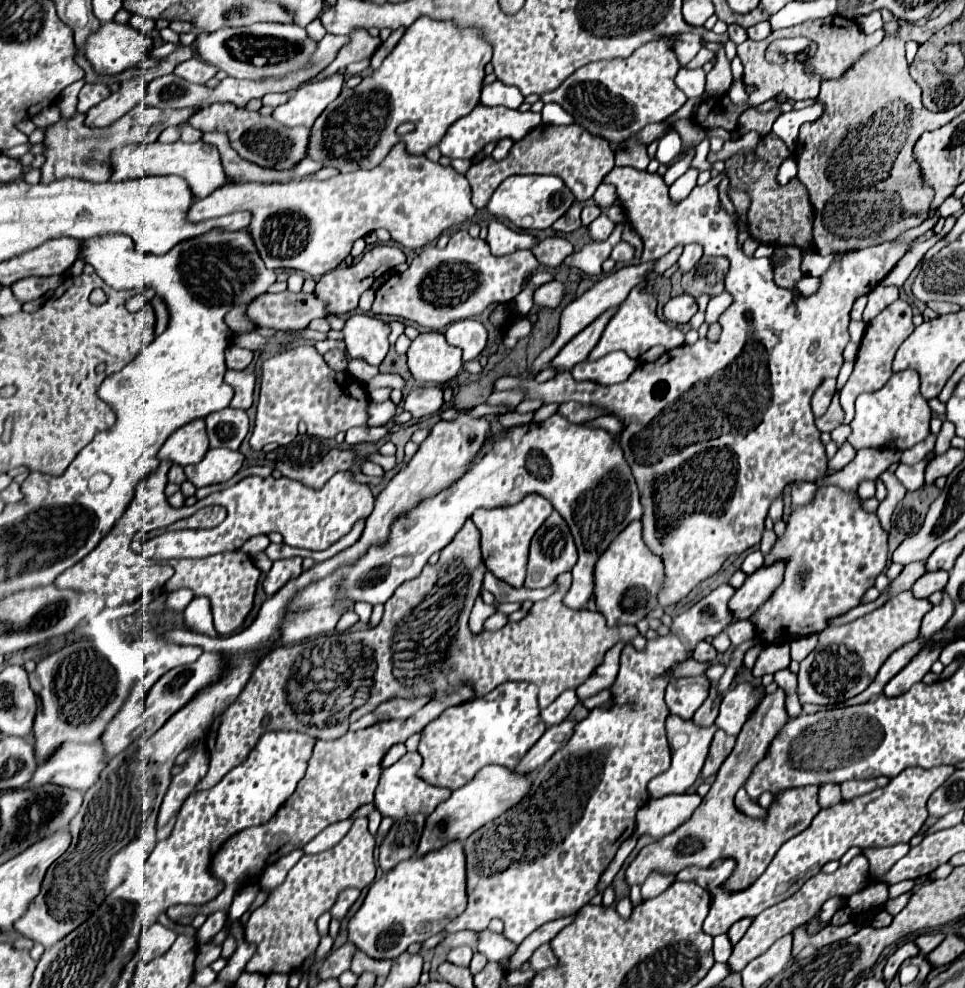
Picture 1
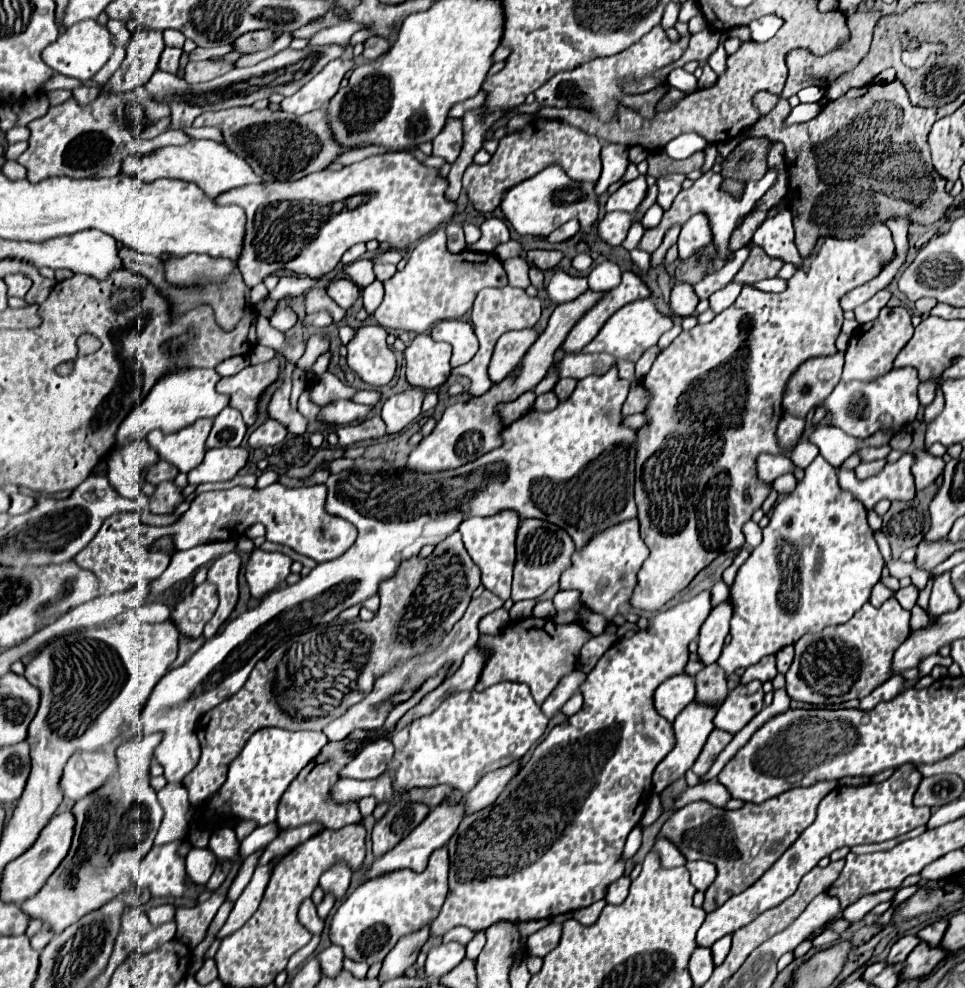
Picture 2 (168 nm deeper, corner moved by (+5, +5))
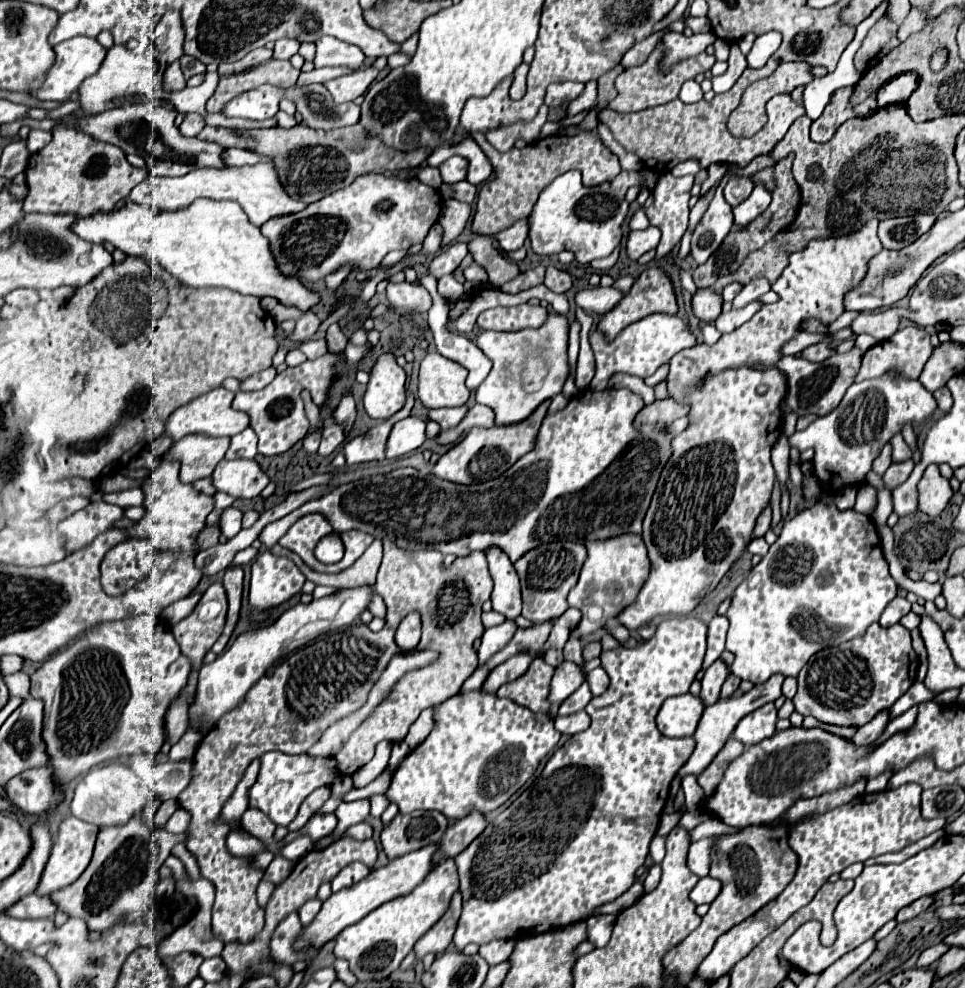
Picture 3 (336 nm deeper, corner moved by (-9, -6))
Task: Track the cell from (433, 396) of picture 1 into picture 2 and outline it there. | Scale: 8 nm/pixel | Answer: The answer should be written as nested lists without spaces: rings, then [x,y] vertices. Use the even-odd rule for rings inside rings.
[[[408,388],[406,392],[394,394],[382,406],[382,420],[388,426],[388,432],[400,432],[404,426],[414,422],[422,412],[422,400],[426,390],[422,388]]]

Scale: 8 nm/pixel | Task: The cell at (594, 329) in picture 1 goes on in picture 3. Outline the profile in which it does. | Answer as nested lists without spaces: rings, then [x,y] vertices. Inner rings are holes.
[[[650,267],[636,279],[634,287],[618,303],[618,307],[614,307],[610,313],[606,313],[602,317],[598,329],[606,333],[608,341],[612,341],[624,327],[628,327],[634,321],[640,321],[646,315],[652,315],[652,313],[670,313],[670,315],[674,315],[676,311],[678,311],[678,303],[676,303],[676,295],[674,295],[674,287],[672,287],[670,277],[660,267]]]

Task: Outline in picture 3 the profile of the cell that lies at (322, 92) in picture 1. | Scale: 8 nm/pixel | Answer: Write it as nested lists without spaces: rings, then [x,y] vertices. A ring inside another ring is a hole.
[[[360,67],[360,69],[352,71],[350,75],[336,77],[336,79],[330,79],[326,83],[328,83],[328,91],[334,97],[334,101],[346,103],[346,101],[354,101],[356,97],[364,95],[376,77],[378,77],[376,67],[364,67],[364,69]]]

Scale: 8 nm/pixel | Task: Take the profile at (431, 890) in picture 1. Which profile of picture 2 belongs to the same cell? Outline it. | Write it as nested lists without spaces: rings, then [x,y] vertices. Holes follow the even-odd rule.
[[[448,848],[432,852],[424,872],[390,872],[360,884],[336,910],[330,924],[330,940],[344,948],[346,958],[368,962],[368,966],[382,962],[394,944],[412,932],[430,924],[438,914],[448,894]]]

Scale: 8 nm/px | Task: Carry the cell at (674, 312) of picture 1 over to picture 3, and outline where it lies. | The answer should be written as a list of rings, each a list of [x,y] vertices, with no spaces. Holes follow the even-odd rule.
[[[712,287],[698,289],[692,297],[692,309],[702,323],[712,323],[722,311],[722,295],[716,293]]]

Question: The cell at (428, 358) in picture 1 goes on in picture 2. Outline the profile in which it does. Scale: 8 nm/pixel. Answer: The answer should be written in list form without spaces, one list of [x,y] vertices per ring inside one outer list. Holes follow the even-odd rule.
[[[418,334],[404,350],[406,378],[420,388],[436,388],[450,376],[452,348],[432,340],[430,334]]]

